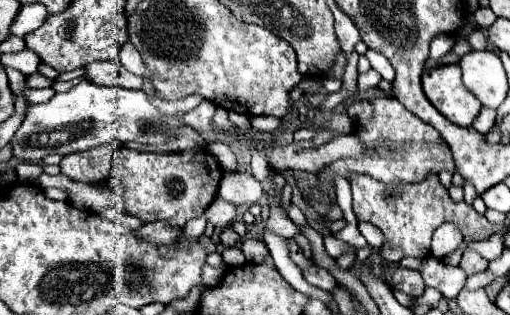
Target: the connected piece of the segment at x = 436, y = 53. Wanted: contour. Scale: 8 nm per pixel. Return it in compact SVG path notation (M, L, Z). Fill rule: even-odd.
M438 34L434 40L432 40L432 44L430 44L430 58L428 58L428 62L426 62L426 68L430 70L430 68L436 68L438 66L438 58L442 58L446 52L450 52L452 50L452 46L454 46L454 36L450 36L450 34Z

